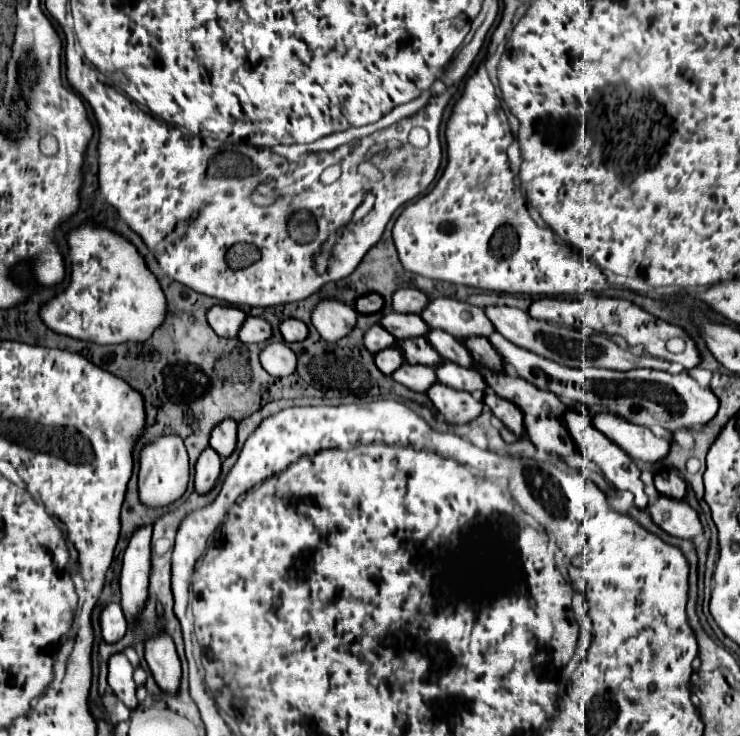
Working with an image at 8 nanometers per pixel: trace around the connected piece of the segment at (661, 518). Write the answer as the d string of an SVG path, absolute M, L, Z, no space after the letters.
M658 497L654 505L648 505L648 513L652 515L652 521L672 537L692 541L704 533L698 513L686 501Z

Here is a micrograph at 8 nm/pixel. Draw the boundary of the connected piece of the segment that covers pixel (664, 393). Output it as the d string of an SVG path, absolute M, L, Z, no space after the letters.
M492 333L488 339L502 355L504 363L516 367L522 379L528 379L528 383L540 389L552 391L558 397L578 401L584 407L588 407L592 413L614 413L634 425L642 425L642 427L660 425L662 429L676 433L678 429L700 431L718 411L716 395L708 387L700 387L686 371L678 375L670 375L666 371L654 371L654 369L632 369L622 373L622 371L592 367L592 377L588 379L584 371L558 365L532 351L520 349L508 339L504 339L500 333Z

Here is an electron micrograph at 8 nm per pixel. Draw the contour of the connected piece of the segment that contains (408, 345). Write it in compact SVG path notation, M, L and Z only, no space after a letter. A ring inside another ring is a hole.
M416 337L416 339L406 339L406 341L398 341L396 343L406 361L410 365L428 365L428 367L436 367L436 363L440 363L440 355L436 353L436 349L432 349L432 345L428 343L426 337Z

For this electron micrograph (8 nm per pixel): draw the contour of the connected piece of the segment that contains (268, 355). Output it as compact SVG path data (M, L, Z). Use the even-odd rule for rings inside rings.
M268 343L260 353L262 367L274 377L288 377L296 371L296 353L284 343Z

